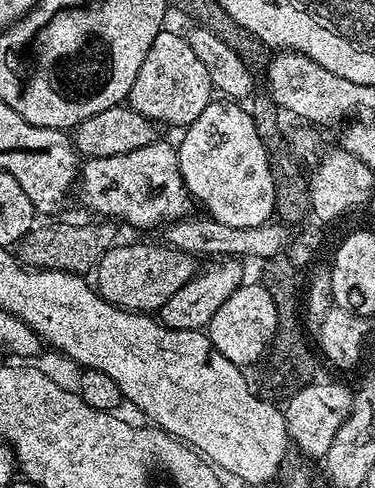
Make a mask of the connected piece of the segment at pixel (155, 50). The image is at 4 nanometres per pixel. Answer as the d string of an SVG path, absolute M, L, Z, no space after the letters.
M162 31L155 35L155 43L151 43L151 51L147 51L147 59L143 67L139 67L139 75L135 75L135 83L131 87L127 104L148 121L165 125L181 125L188 127L214 100L215 90L211 83L211 75L207 75L207 67L199 55L189 46L188 40L177 33Z

